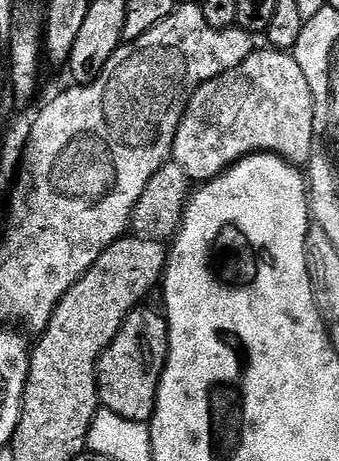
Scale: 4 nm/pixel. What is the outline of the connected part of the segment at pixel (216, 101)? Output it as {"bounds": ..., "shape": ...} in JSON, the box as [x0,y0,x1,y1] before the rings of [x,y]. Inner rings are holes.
{"bounds":[171,50,290,182],"shape":[[[257,50],[250,54],[250,58],[246,58],[246,62],[242,62],[238,66],[234,66],[234,70],[226,70],[221,76],[210,78],[202,86],[198,86],[192,91],[192,97],[184,106],[184,113],[180,116],[180,125],[176,131],[174,138],[174,146],[172,147],[171,159],[178,165],[182,166],[182,170],[186,170],[189,181],[207,182],[213,177],[220,175],[225,168],[232,167],[237,160],[244,159],[249,154],[255,154],[261,150],[284,150],[288,144],[288,64],[290,68],[290,56],[284,50]]]}

